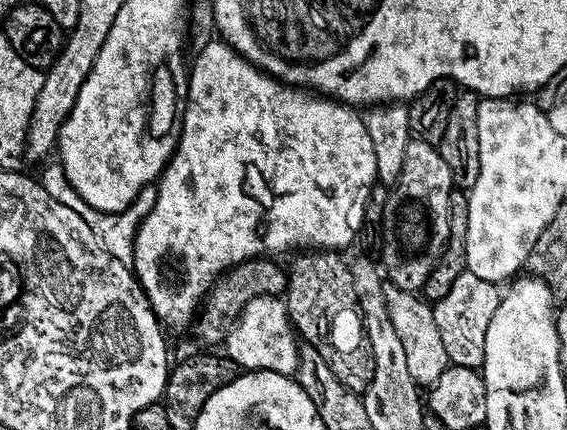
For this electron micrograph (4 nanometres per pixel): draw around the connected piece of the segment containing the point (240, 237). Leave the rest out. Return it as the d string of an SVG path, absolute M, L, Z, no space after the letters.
M211 40L204 48L195 53L196 59L193 60L192 66L188 70L188 84L186 93L188 93L188 103L185 104L184 110L182 106L182 117L179 119L178 125L180 127L180 139L176 141L176 151L172 153L172 159L168 161L167 166L164 167L164 173L160 175L157 185L157 203L148 215L145 216L144 221L137 228L136 239L133 242L133 260L131 269L134 271L136 281L140 283L141 288L144 289L144 294L148 297L148 303L152 306L153 312L165 327L168 326L186 326L186 328L193 325L194 319L197 317L198 311L201 309L202 303L205 300L205 295L208 294L213 286L215 280L220 277L225 271L232 269L233 266L239 262L246 261L249 258L257 256L271 255L271 250L288 250L291 246L300 246L301 251L307 252L309 250L331 250L333 252L343 251L343 246L348 246L356 238L356 233L360 230L360 225L364 222L364 209L368 206L368 197L372 194L372 185L377 185L376 177L376 162L372 140L370 134L367 132L367 124L365 119L353 107L339 101L333 100L328 96L317 96L315 93L309 92L304 88L297 88L288 85L287 82L281 82L279 78L274 78L270 74L259 70L253 62L247 62L241 54L233 50L227 42L223 40Z

